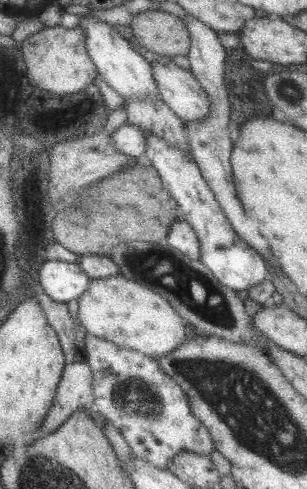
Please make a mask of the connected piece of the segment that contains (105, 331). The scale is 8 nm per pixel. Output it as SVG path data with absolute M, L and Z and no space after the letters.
M121 274L90 278L88 286L82 294L77 299L77 322L84 327L86 333L90 333L95 337L114 343L122 348L138 351L150 358L168 354L185 338L183 326L186 321L177 315L175 310L169 306L169 302L157 295L152 289L143 287L133 280L125 279Z

